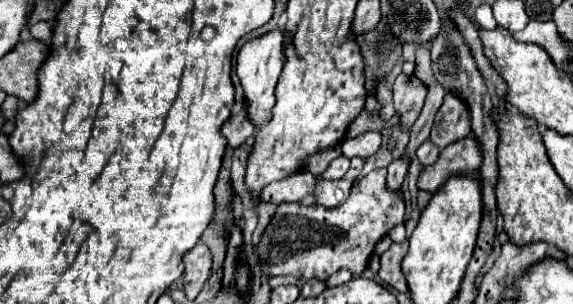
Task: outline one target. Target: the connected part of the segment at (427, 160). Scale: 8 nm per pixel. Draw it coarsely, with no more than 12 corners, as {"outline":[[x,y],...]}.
{"outline":[[431,140],[417,148],[417,158],[423,166],[437,160],[441,148]]}

